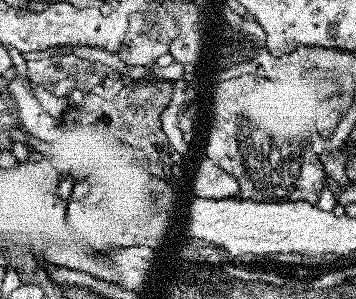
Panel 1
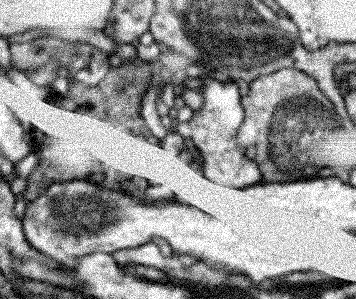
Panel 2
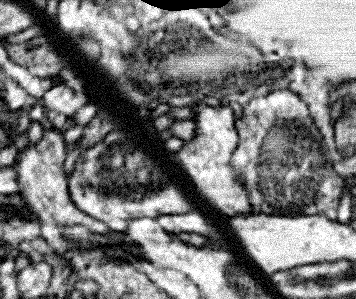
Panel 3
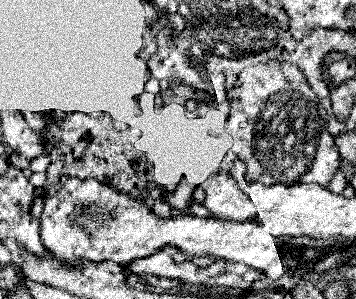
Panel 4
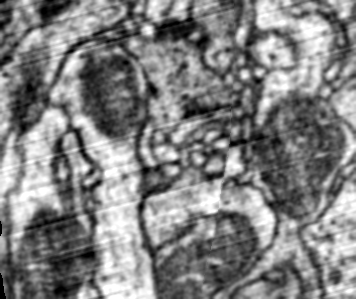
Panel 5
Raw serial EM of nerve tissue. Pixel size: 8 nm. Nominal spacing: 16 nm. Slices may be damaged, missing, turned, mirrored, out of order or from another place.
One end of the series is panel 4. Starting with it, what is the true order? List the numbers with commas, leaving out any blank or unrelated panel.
4, 1, 2, 3, 5

